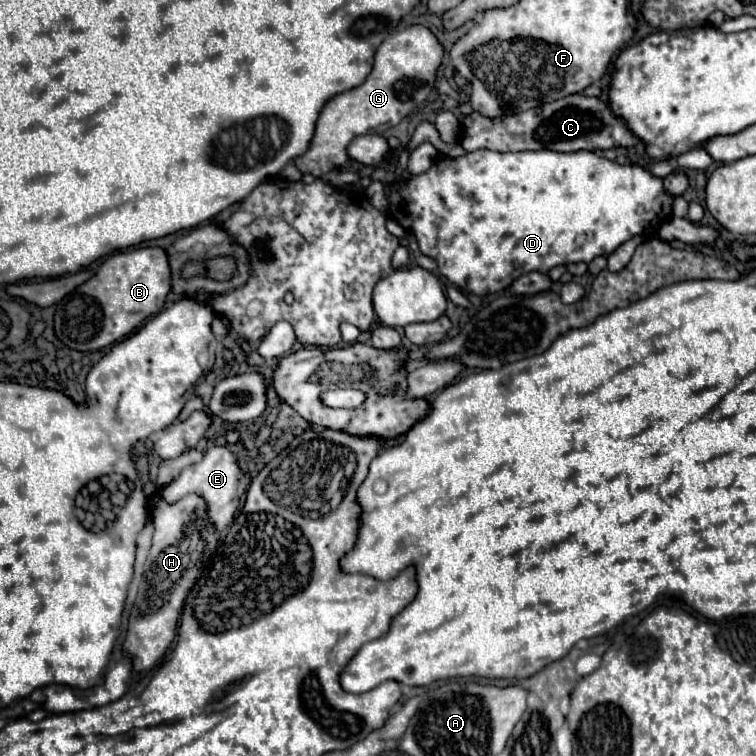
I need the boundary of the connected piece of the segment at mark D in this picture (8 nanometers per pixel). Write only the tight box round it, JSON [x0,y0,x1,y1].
[385,150,673,296]

